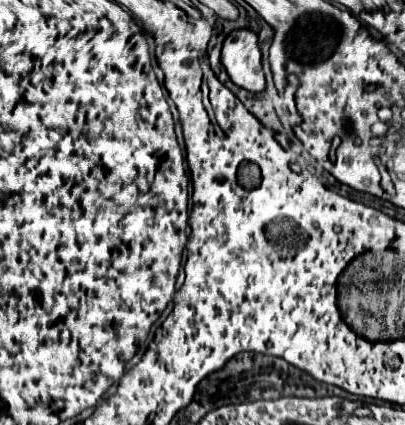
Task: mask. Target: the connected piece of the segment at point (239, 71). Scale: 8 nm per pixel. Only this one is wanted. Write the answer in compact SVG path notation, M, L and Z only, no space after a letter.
M248 28L232 30L222 44L222 66L226 68L230 80L248 90L262 92L264 90L264 72L260 64L260 48L258 38Z

